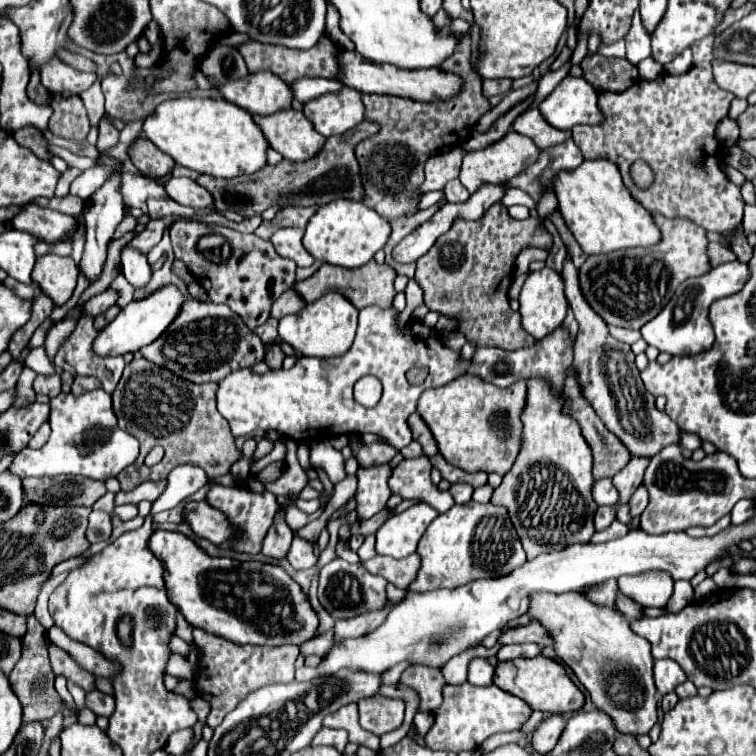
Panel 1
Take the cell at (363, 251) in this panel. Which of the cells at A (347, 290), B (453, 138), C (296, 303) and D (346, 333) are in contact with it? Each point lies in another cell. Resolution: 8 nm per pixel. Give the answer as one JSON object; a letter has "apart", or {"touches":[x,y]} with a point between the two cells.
{"A":{"touches":[347,268]},"B":{"touches":[376,211]},"C":"apart","D":"apart"}

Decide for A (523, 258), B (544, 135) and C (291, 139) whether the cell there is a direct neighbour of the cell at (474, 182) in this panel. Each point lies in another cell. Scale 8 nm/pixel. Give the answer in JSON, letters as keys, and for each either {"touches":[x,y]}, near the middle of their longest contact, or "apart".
{"A":"apart","B":{"touches":[526,136]},"C":"apart"}

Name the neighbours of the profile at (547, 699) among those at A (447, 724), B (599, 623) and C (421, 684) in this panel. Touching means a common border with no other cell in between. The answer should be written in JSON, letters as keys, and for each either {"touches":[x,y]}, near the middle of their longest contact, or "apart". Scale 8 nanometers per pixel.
{"A":{"touches":[514,695]},"B":{"touches":[561,662]},"C":"apart"}

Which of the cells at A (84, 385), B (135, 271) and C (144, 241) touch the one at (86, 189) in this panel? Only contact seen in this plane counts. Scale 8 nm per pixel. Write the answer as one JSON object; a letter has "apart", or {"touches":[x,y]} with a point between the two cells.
{"A":"apart","B":"apart","C":"apart"}

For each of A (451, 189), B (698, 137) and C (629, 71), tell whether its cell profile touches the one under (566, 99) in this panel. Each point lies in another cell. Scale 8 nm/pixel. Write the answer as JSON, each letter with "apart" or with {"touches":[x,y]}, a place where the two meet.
{"A":"apart","B":{"touches":[594,123]},"C":{"touches":[590,85]}}

